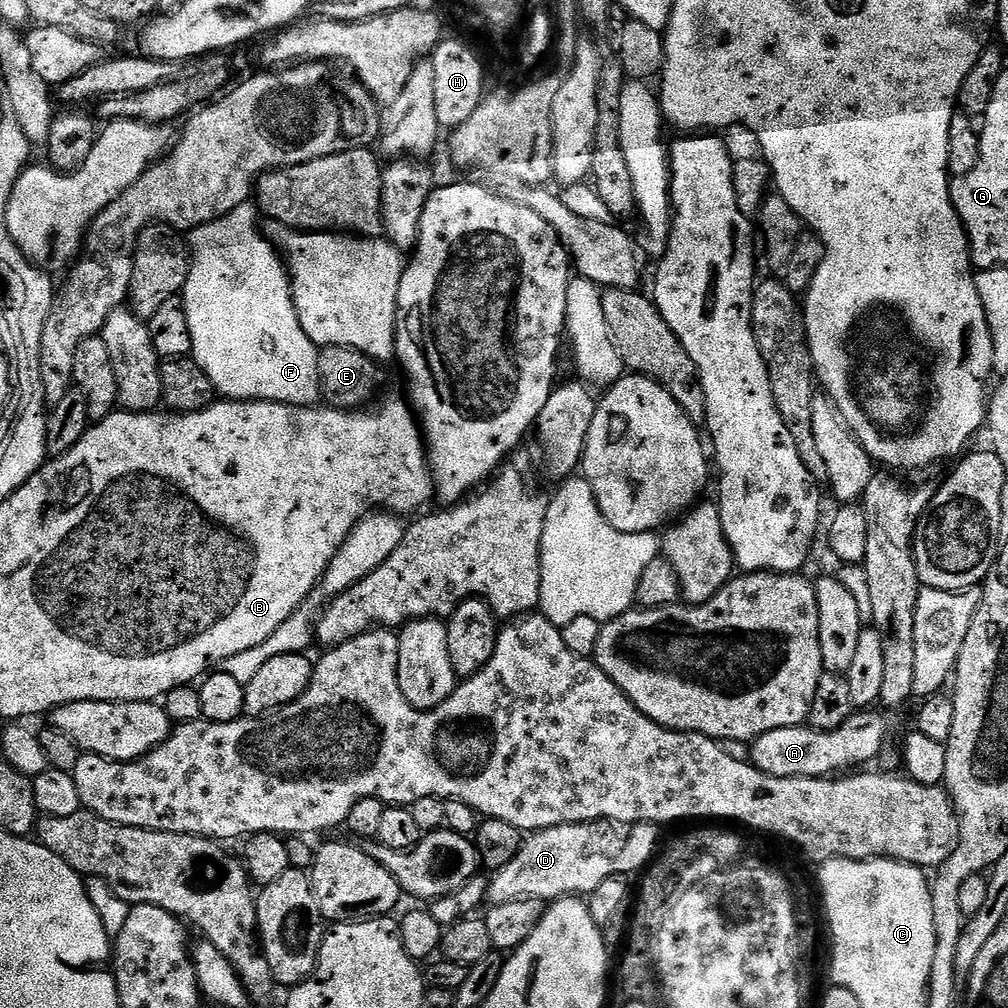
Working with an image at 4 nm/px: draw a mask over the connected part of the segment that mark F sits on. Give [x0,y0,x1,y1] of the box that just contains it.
[182,202,321,408]

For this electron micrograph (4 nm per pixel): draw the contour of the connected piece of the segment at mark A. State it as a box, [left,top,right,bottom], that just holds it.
[750,711,888,778]

